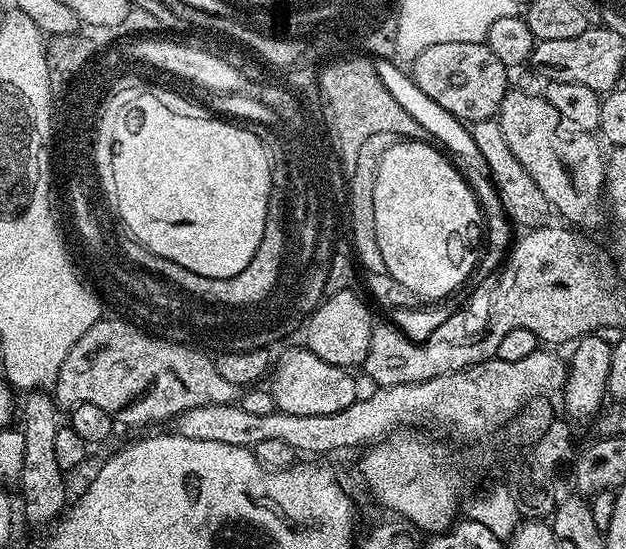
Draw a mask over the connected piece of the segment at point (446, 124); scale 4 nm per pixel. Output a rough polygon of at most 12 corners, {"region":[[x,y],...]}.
{"region":[[377,59],[392,97],[453,156],[461,177],[490,177],[469,127],[420,91],[390,59]]}

